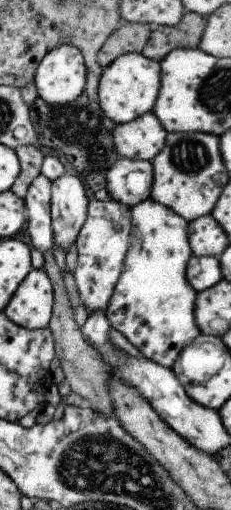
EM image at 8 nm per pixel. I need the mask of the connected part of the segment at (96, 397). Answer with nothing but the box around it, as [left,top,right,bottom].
[39,250,113,417]

